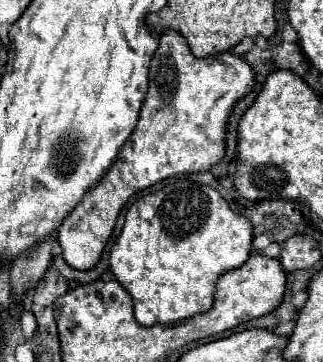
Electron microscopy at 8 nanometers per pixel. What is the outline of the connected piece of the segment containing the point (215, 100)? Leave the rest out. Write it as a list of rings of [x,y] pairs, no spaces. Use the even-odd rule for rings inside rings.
[[[178,32],[162,34],[160,46],[154,52],[154,58],[150,64],[150,86],[148,86],[146,100],[140,108],[142,112],[138,116],[138,124],[132,138],[128,138],[128,142],[120,148],[120,158],[116,158],[116,162],[112,164],[112,170],[108,170],[108,174],[104,174],[104,178],[100,178],[100,182],[96,182],[96,186],[88,190],[88,196],[84,196],[84,202],[80,202],[80,206],[76,206],[76,210],[72,210],[72,214],[68,214],[68,218],[58,228],[58,242],[62,246],[64,260],[76,270],[94,268],[116,226],[122,206],[136,192],[150,188],[156,182],[166,180],[170,176],[186,174],[186,172],[206,172],[214,164],[218,164],[226,152],[226,124],[228,124],[230,112],[242,96],[252,92],[252,88],[254,88],[254,70],[242,58],[234,56],[232,52],[224,52],[220,56],[202,60],[192,56],[186,38],[180,36]],[[162,90],[174,90],[174,92],[166,96]]]

